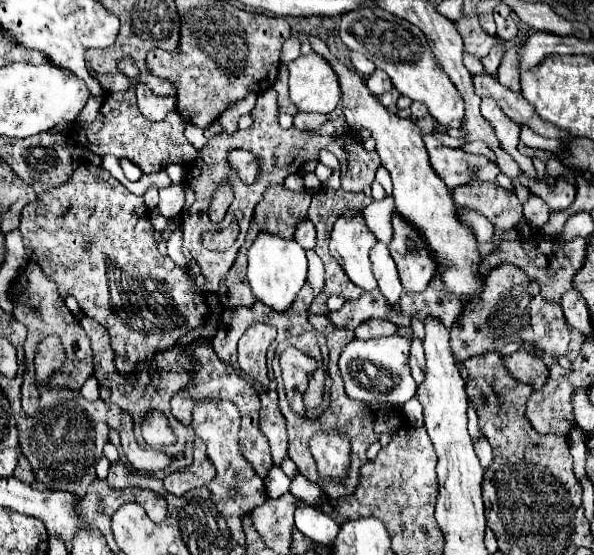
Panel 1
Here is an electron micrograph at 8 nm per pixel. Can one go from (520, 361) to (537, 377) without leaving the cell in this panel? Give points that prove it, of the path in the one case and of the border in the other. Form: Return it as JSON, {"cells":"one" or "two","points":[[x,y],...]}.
{"cells":"one","points":[[528,370]]}

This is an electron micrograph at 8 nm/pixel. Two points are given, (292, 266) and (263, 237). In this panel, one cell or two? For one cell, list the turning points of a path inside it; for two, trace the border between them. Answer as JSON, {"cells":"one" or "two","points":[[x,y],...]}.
{"cells":"one","points":[[276,254]]}

